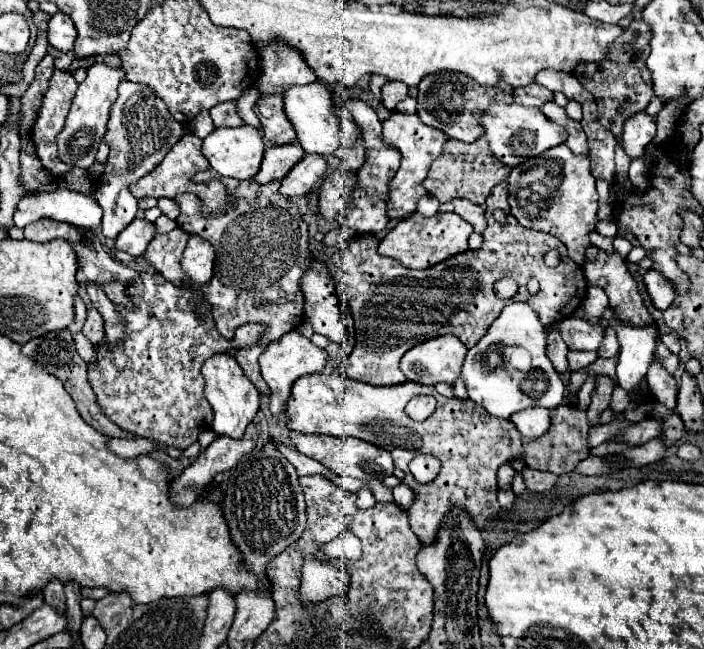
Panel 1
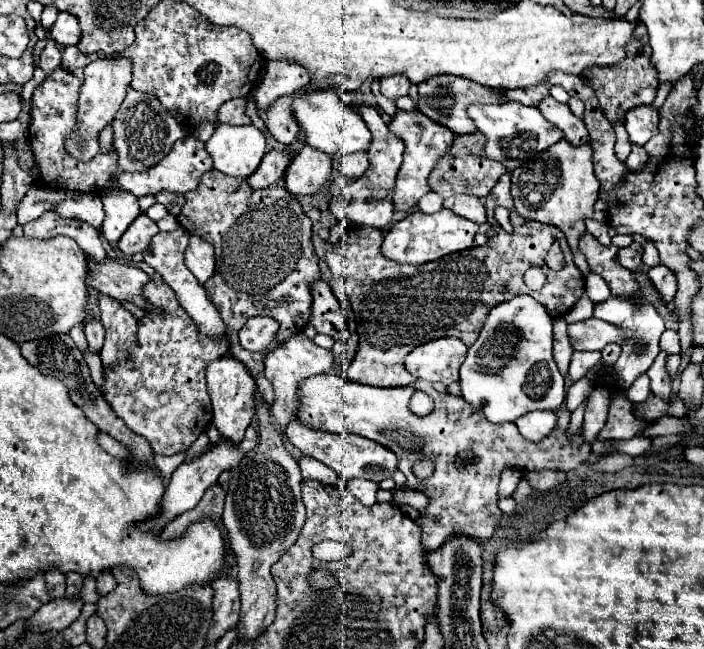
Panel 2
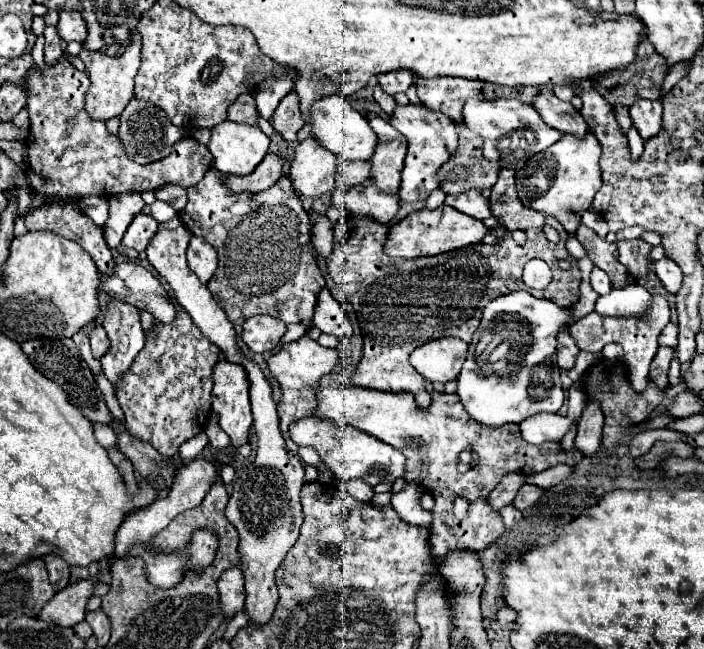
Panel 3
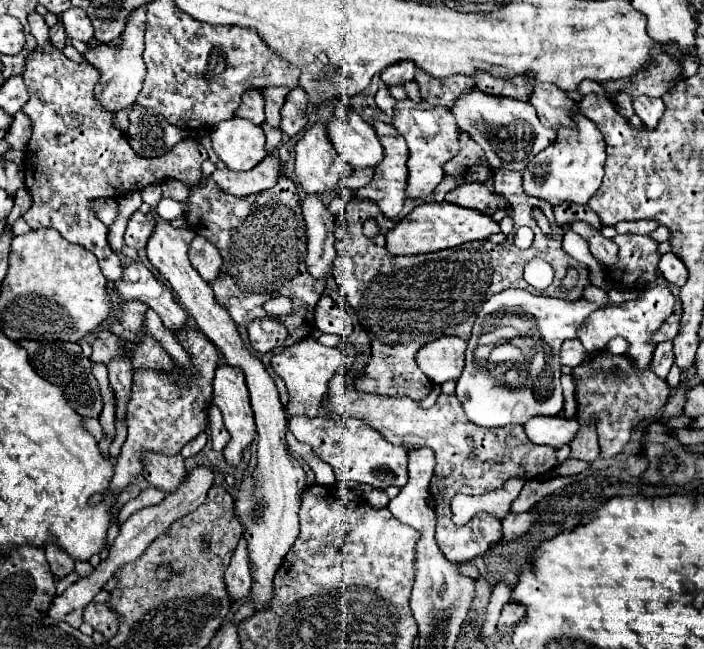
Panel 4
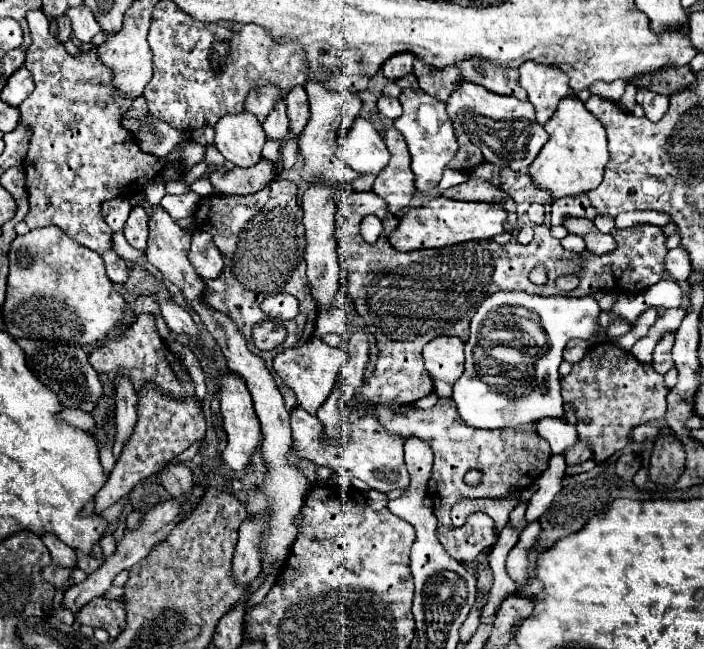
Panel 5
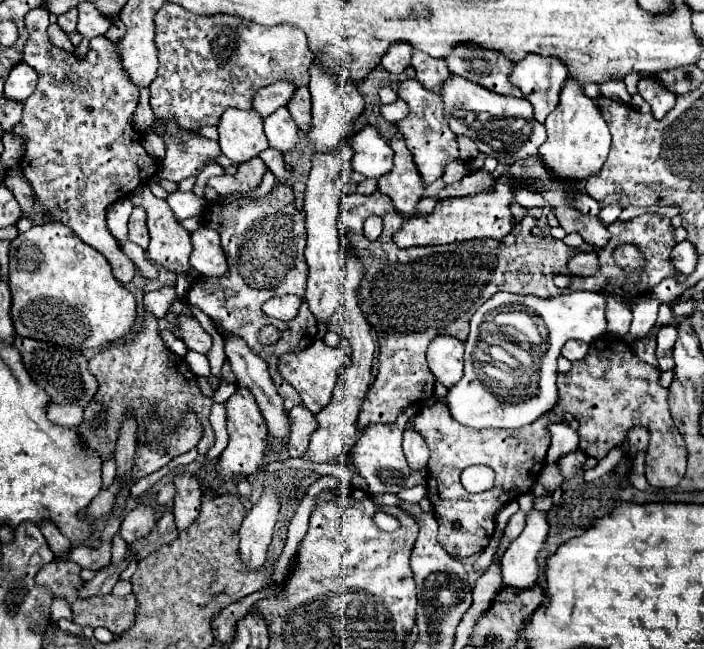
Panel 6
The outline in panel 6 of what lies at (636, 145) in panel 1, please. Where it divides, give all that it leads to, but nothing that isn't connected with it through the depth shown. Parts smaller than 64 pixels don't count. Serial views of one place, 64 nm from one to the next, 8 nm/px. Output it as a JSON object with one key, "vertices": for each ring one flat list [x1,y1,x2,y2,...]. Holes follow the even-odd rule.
{"vertices":[[644,78,638,82,638,94,650,104,652,108,652,116,656,120,660,120,674,104,676,96,672,92,664,92,664,88,660,88,660,84,656,84,654,78]]}

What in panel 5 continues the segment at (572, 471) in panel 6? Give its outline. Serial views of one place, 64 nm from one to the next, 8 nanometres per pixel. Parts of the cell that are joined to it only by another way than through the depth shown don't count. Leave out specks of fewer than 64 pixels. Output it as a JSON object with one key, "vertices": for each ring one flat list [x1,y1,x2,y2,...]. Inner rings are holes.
{"vertices":[[578,440,572,448,566,450,566,464,580,464,580,462,586,462,592,458,594,458,592,448,588,448,588,444,582,440]]}

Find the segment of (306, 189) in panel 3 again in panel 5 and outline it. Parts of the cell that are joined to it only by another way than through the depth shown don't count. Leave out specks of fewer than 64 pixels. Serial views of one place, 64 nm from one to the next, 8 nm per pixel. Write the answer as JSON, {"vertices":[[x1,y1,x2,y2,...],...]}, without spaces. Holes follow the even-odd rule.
{"vertices":[[314,80,306,84,306,92,308,92,312,116,310,116,310,122,306,124,304,132,298,138,298,148,304,158,300,176,306,184,316,184,318,178,324,184,350,184,358,174,352,168,348,168,348,164,344,164,344,160,340,160,336,156,336,128,344,128,346,124,350,124,358,116,362,102,356,94,332,92]]}

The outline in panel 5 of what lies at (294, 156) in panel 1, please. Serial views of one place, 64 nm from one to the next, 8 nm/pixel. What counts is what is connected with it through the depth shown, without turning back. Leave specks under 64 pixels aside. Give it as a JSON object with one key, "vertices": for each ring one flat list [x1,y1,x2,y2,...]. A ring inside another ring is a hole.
{"vertices":[[264,158,252,168,234,168,230,172,216,170,210,174,216,194,254,194,266,188,274,178,276,166]]}

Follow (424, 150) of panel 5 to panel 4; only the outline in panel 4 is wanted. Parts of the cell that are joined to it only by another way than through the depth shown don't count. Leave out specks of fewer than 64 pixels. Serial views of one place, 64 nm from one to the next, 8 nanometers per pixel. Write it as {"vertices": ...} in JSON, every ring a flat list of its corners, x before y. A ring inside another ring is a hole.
{"vertices":[[410,98,396,102,392,126,406,138,410,148,408,158,408,182,406,182,406,196,408,198,428,198,434,188,442,182,444,170,442,166,456,156,458,152,458,126,450,110,436,108,424,100,412,102]]}

